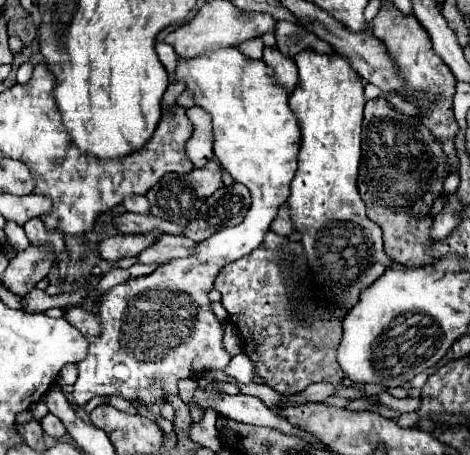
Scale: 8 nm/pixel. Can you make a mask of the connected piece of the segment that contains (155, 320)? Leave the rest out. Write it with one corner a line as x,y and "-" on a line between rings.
218,47
204,51
194,59
178,59
174,79
186,85
186,91
192,93
194,103
212,115
214,131
214,153
218,163
234,181
246,185
252,193
252,205
244,221
236,227
226,227
214,233
210,239
200,241
188,257
170,259
150,275
128,279
114,285
102,295
100,301
100,335
92,337
88,355
78,363
78,379
72,385
72,399
82,407
96,395
122,395
128,401
138,401
142,405
162,403
170,395
178,395
180,379
200,381
210,371
224,371
232,355
222,345
224,325
216,319
212,311
212,301
208,299
210,289
218,273
232,261
248,255
262,243
262,235
270,229
272,219
278,213
278,207
286,203
288,189
296,173
296,157
300,149
298,123
288,105
288,95
274,83
274,75
262,61
246,59
236,47

